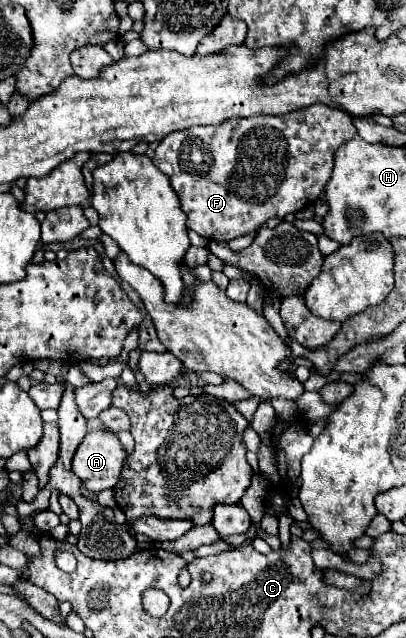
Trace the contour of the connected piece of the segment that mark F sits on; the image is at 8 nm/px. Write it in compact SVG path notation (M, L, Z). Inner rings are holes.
M308 106L284 116L230 118L220 126L194 126L172 132L158 144L154 164L170 178L182 210L188 216L186 226L206 240L228 242L256 230L268 218L284 218L286 214L294 214L304 206L314 204L332 174L336 148L352 136L356 136L356 128L344 110Z

